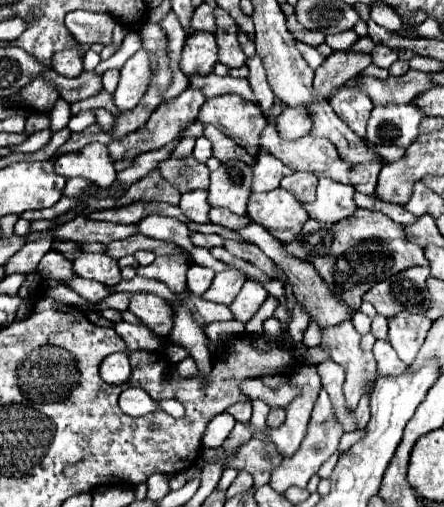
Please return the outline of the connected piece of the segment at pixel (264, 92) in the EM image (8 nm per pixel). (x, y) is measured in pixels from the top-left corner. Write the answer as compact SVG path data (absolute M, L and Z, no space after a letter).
M254 55L252 59L246 61L248 69L250 69L250 75L248 75L248 81L250 81L250 87L260 103L262 109L266 109L266 113L270 111L272 103L274 103L274 93L268 85L268 77L266 77L266 69L264 69L264 63L262 63L262 57L260 55Z

